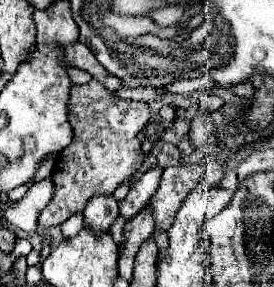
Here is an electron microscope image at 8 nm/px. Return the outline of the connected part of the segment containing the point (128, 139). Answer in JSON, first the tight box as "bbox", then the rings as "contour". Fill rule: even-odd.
{"bbox":[39,80,149,228],"contour":[[[99,80],[71,88],[69,122],[73,126],[73,142],[59,154],[53,172],[55,196],[39,216],[41,228],[63,224],[75,212],[81,212],[93,194],[111,194],[123,180],[131,178],[147,154],[141,150],[137,134],[149,122],[149,106],[145,102],[121,100]]]}

